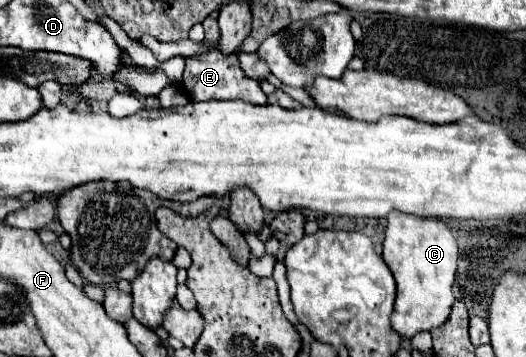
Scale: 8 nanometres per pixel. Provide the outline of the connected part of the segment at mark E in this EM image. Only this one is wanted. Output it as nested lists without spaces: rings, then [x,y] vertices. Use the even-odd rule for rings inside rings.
[[[211,51],[205,55],[195,55],[185,59],[185,75],[183,75],[183,87],[191,101],[211,101],[211,99],[241,99],[255,105],[265,105],[267,95],[261,91],[259,81],[245,77],[245,73],[239,67],[237,53],[223,55],[221,51]]]

